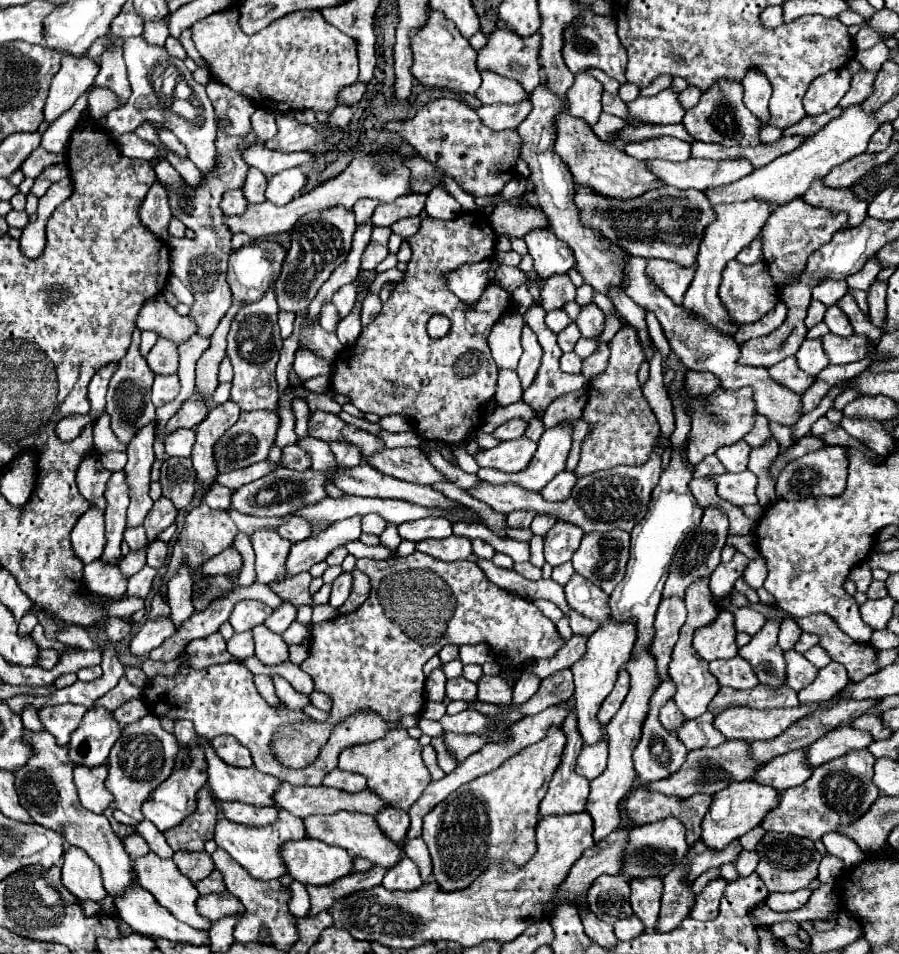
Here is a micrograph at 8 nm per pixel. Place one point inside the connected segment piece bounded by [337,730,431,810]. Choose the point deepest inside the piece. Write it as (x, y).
(393, 767)

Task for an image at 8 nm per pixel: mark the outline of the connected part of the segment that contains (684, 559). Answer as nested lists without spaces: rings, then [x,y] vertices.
[[[707,508],[705,510],[703,520],[699,522],[699,528],[695,528],[695,532],[691,532],[691,536],[687,536],[683,540],[683,544],[679,546],[679,552],[675,554],[675,560],[671,562],[663,596],[679,596],[679,598],[683,598],[685,590],[695,580],[699,580],[699,576],[707,576],[707,578],[711,576],[711,572],[721,562],[719,554],[721,554],[721,550],[725,546],[725,540],[727,540],[727,534],[729,534],[727,528],[729,528],[729,522],[717,508]]]

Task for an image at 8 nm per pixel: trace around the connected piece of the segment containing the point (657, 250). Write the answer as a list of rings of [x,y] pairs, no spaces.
[[[577,186],[573,200],[579,208],[581,224],[597,230],[607,242],[617,244],[633,256],[673,260],[681,266],[691,266],[695,262],[703,230],[715,218],[713,206],[703,192],[677,190],[671,186],[655,188],[631,200],[611,200],[607,196],[597,196],[597,192],[589,188]]]

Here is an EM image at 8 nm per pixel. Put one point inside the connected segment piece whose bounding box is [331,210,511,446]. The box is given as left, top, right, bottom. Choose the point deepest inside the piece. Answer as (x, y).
(394, 367)

